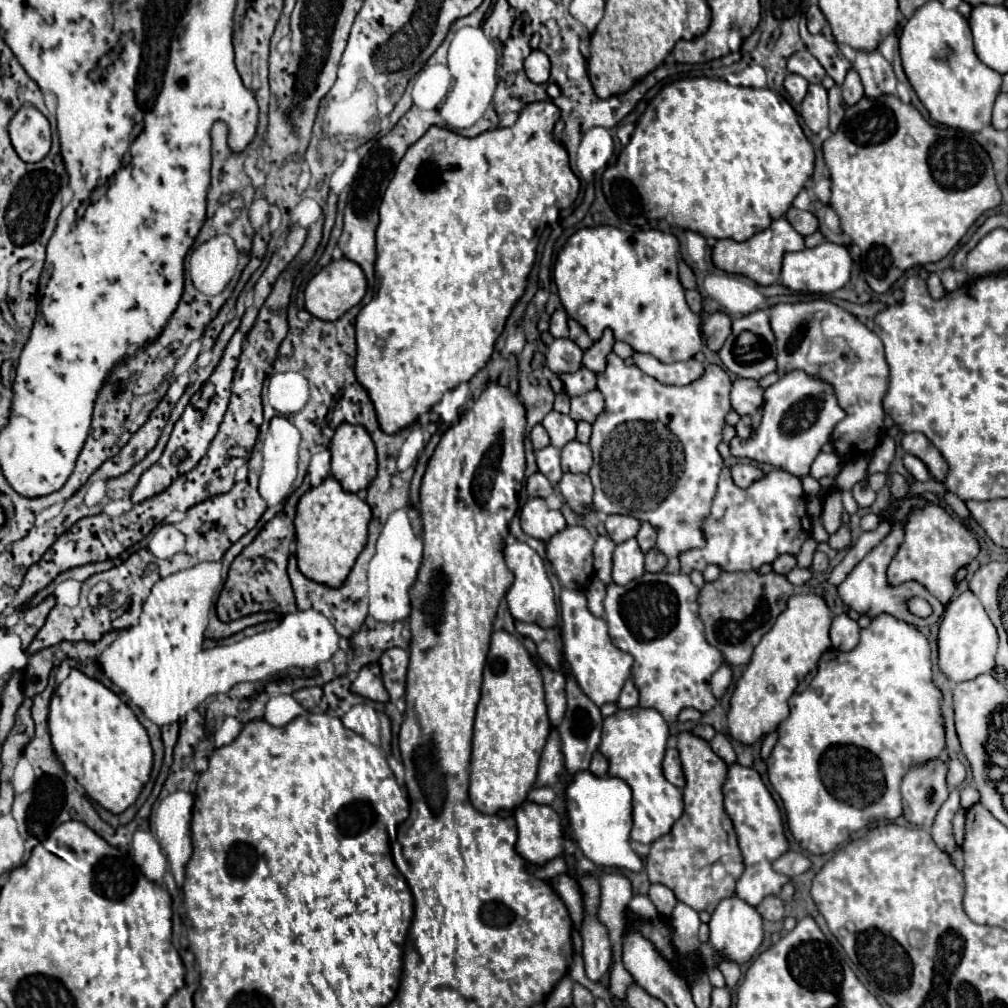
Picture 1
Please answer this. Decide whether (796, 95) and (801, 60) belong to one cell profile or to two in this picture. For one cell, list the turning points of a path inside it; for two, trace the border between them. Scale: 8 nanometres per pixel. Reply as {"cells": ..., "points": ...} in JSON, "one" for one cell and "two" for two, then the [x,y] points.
{"cells":"two","points":[[788,73],[796,73],[797,75],[802,75],[803,77],[805,77],[805,79],[807,79],[807,81],[810,84]]}

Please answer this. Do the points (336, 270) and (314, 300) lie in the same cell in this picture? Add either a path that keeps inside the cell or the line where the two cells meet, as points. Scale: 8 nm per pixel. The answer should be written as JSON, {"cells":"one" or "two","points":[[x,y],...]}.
{"cells":"one","points":[[322,298]]}

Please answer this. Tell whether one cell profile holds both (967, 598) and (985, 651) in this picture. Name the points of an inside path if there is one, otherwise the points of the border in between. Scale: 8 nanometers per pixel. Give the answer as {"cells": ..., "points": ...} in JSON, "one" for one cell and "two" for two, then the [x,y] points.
{"cells":"one","points":[[982,640]]}

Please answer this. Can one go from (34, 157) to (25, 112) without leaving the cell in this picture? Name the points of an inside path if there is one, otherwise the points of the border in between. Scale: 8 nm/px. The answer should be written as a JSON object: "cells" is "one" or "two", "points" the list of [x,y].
{"cells":"one","points":[[33,114]]}

